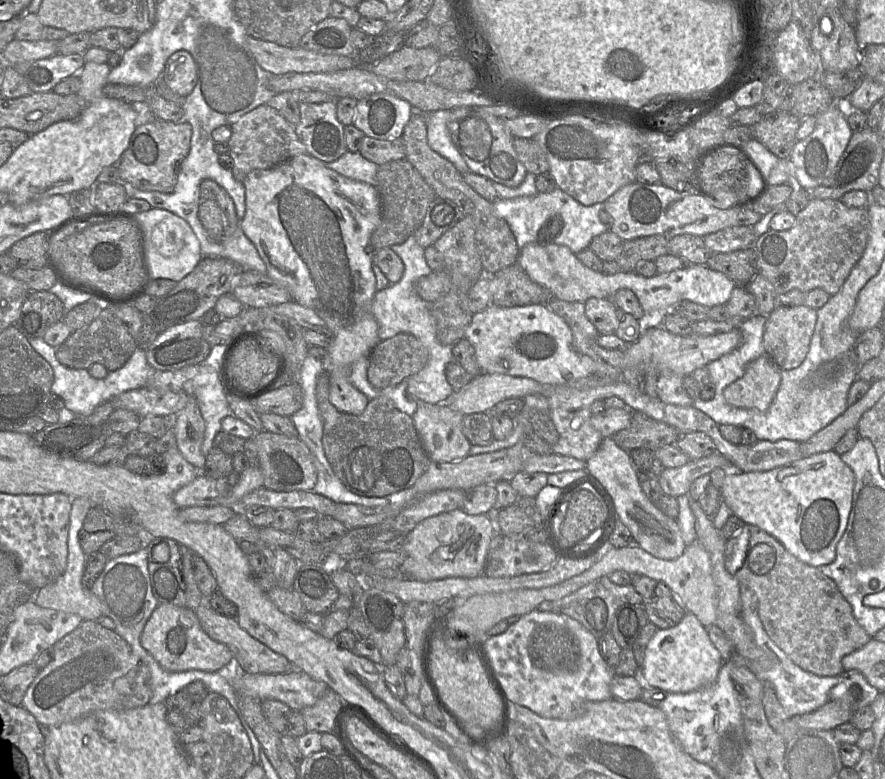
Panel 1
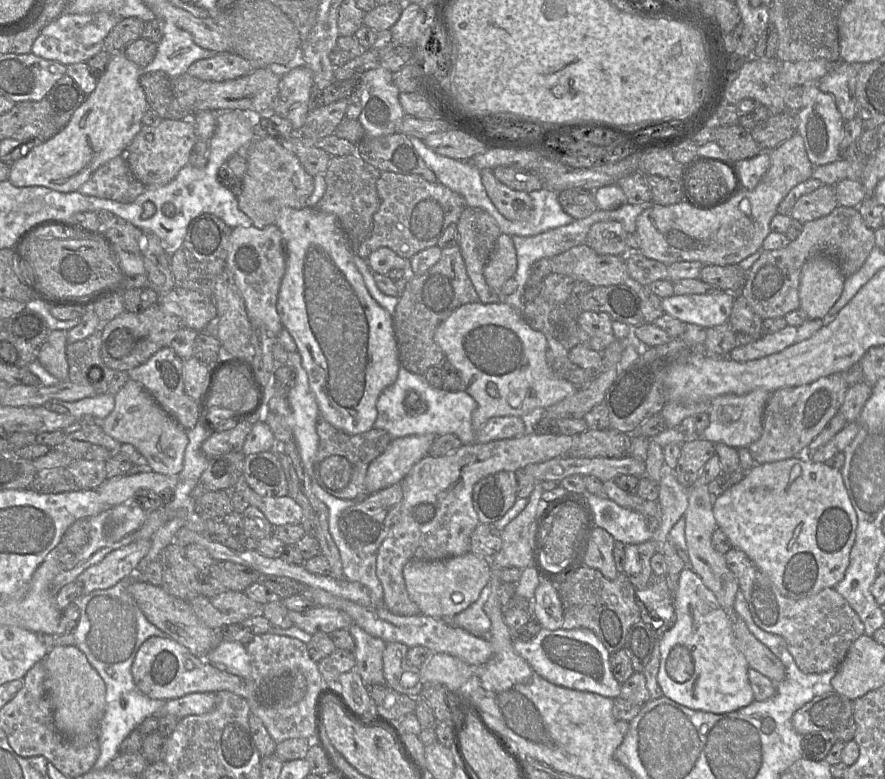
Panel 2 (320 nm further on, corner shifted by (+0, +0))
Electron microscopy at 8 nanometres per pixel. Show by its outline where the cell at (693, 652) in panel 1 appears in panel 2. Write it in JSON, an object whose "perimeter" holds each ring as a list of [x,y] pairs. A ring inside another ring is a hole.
{"perimeter":[[[685,567],[679,576],[678,588],[673,598],[676,622],[660,638],[660,667],[657,675],[663,696],[692,710],[725,714],[751,704],[755,698],[748,678],[748,662],[735,643],[732,622],[691,567]]]}

